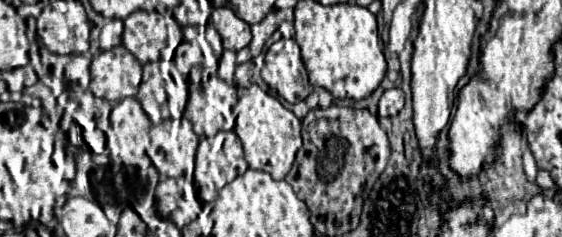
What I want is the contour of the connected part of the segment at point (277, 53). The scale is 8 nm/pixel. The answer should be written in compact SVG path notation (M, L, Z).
M280 39L266 51L266 67L270 71L270 87L288 103L308 97L312 85L294 39Z

